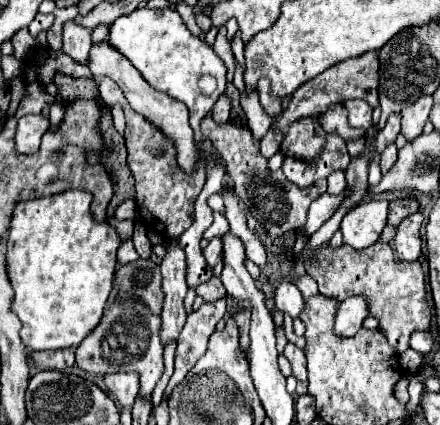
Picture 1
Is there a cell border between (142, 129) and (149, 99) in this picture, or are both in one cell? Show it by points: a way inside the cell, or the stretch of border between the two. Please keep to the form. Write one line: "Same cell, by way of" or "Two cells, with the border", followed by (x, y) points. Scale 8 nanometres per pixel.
Two cells, with the border (123, 92), (128, 104), (138, 114), (141, 114), (152, 124), (155, 124), (161, 131), (164, 131), (165, 135), (168, 135), (169, 138)

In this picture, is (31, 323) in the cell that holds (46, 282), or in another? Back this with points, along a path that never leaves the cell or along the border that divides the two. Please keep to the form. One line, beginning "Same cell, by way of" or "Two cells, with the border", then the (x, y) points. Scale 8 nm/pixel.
Same cell, by way of (38, 308)

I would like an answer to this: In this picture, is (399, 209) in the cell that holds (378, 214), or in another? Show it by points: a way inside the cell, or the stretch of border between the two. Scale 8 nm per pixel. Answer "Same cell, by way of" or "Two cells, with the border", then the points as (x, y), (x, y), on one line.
Two cells, with the border (379, 241), (380, 236), (384, 231), (385, 225), (388, 223), (389, 203)

